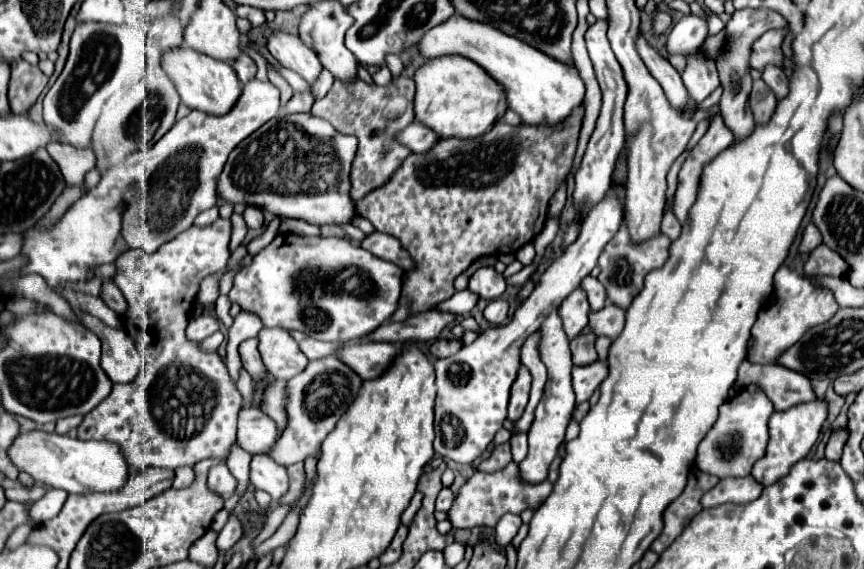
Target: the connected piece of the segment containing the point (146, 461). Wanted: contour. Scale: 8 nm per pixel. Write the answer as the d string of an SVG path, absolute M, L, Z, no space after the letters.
M218 218L214 224L198 228L190 226L182 234L178 234L172 242L162 244L154 254L146 254L142 250L128 250L116 258L116 282L126 298L126 312L122 316L124 329L129 333L138 350L144 356L144 368L138 378L130 384L114 384L112 392L88 412L78 426L80 440L106 440L114 442L122 452L130 468L146 470L146 468L170 468L176 470L180 466L194 466L204 458L228 458L232 444L236 442L236 418L242 408L242 396L228 374L224 358L216 352L200 350L198 342L186 338L186 326L190 322L190 306L194 304L200 282L226 266L230 252L230 220Z

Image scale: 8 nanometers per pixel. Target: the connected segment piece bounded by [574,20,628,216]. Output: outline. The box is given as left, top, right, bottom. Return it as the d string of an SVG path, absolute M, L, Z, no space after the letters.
M596 20L588 32L586 32L586 46L588 46L588 52L590 52L590 60L594 64L594 70L596 70L596 78L600 82L600 90L602 90L602 112L600 112L600 118L596 122L596 130L588 142L588 148L586 148L586 154L582 158L582 164L580 164L580 170L576 172L576 188L574 188L574 204L576 204L576 212L578 214L584 214L588 210L592 210L592 206L596 206L598 200L604 198L606 190L610 188L610 178L612 178L612 170L614 170L614 164L616 164L616 158L618 158L618 152L622 150L622 144L624 144L624 122L622 122L622 116L624 116L624 100L626 100L626 80L624 80L624 74L622 74L622 68L616 60L616 56L612 54L612 48L608 44L608 38L606 38L606 30L608 30L608 22L606 20Z

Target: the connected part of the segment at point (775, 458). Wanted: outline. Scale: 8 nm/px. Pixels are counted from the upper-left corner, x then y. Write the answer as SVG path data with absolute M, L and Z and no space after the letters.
M816 398L812 402L792 406L784 412L774 412L770 416L770 422L768 422L770 440L768 440L766 456L760 458L760 462L756 462L756 466L752 468L752 476L756 480L760 480L764 486L768 486L768 484L780 480L784 474L788 474L790 466L796 464L798 460L802 460L810 452L814 442L818 440L818 434L820 434L820 428L824 424L826 416L828 416L826 398Z

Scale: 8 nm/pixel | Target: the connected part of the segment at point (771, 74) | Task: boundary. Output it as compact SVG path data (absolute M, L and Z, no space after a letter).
M766 66L766 70L762 72L762 80L772 88L778 100L782 100L788 94L788 78L778 66Z

